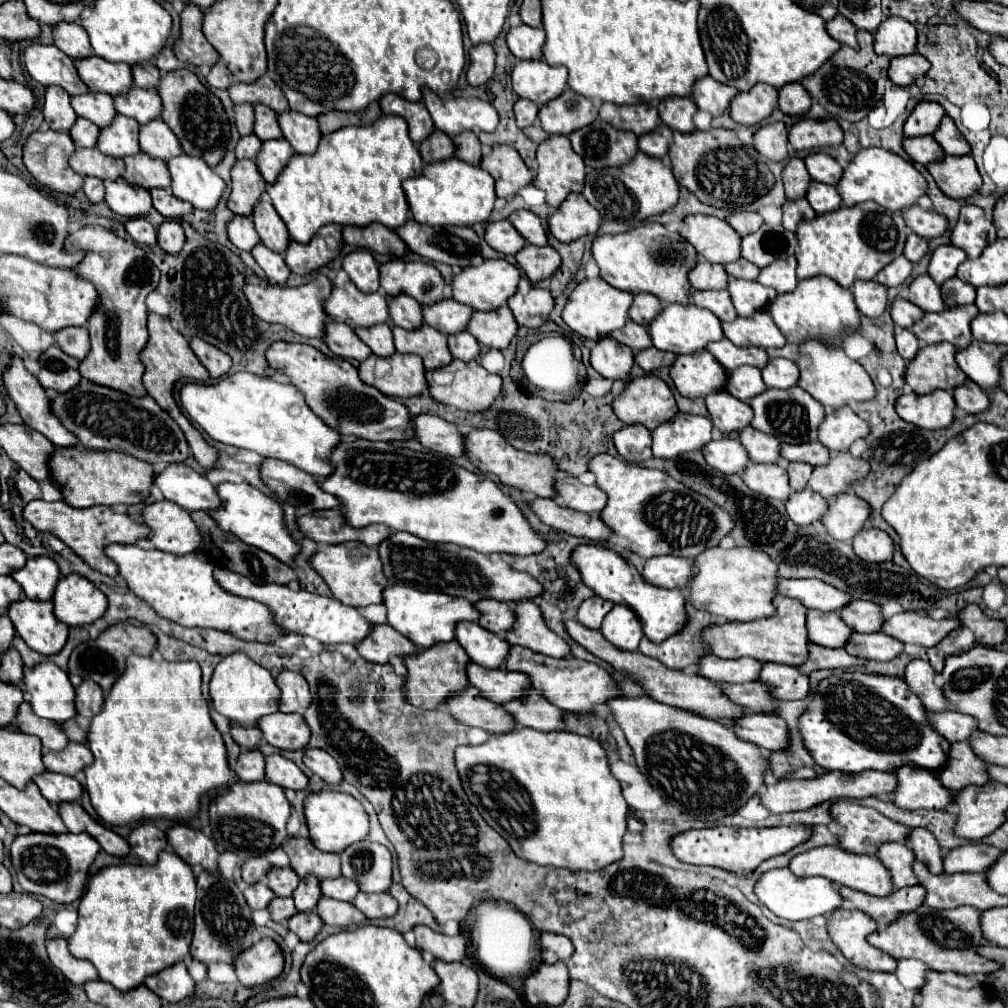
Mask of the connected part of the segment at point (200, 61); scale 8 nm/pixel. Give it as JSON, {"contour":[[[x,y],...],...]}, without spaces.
{"contour":[[[187,5],[181,13],[181,39],[175,43],[175,55],[181,61],[187,61],[197,67],[213,67],[213,63],[219,61],[219,55],[217,49],[205,39],[201,23],[203,11],[197,5]]]}

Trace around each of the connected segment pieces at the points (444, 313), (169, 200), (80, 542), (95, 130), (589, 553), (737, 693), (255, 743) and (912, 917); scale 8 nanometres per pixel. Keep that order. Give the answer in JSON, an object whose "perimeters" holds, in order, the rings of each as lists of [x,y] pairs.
{"perimeters":[[[[445,299],[435,305],[423,305],[425,323],[445,335],[455,335],[465,331],[471,315],[473,309],[469,305],[457,303],[455,299]]],[[[153,189],[149,193],[153,197],[153,207],[167,219],[181,219],[193,211],[191,203],[177,199],[173,193],[165,189]]],[[[43,499],[31,501],[23,509],[23,519],[29,521],[37,531],[47,531],[55,537],[59,537],[65,545],[69,545],[91,569],[105,573],[109,577],[117,575],[117,565],[105,557],[103,547],[109,543],[135,543],[137,539],[143,539],[149,535],[149,529],[131,521],[127,515],[113,513],[109,507],[97,505],[97,507],[87,507],[87,509],[75,509],[67,505],[65,501],[53,501],[47,503]]],[[[77,119],[77,123],[73,125],[73,129],[69,131],[71,139],[75,145],[79,147],[97,147],[97,139],[99,139],[99,127],[89,123],[87,119]]],[[[581,545],[577,551],[573,551],[573,565],[581,571],[583,583],[589,585],[595,591],[595,595],[599,595],[601,599],[631,607],[643,625],[643,633],[651,641],[661,643],[683,627],[683,623],[685,623],[683,593],[677,589],[663,589],[663,587],[645,583],[643,577],[639,575],[639,571],[635,569],[635,565],[625,561],[615,551],[611,551],[603,545]]],[[[759,681],[753,683],[719,683],[721,691],[725,691],[725,695],[735,701],[739,707],[745,707],[749,711],[765,711],[771,713],[775,709],[775,699],[769,695],[767,687]]],[[[231,723],[231,737],[235,739],[235,743],[237,743],[241,749],[259,749],[259,743],[261,743],[263,733],[261,733],[257,727],[243,729],[243,727]]],[[[927,905],[917,907],[905,915],[899,915],[887,929],[879,929],[867,937],[867,941],[895,959],[919,959],[933,971],[953,971],[971,975],[997,971],[999,965],[977,955],[977,947],[985,943],[979,927],[979,909],[957,907],[951,911],[937,911]]]]}

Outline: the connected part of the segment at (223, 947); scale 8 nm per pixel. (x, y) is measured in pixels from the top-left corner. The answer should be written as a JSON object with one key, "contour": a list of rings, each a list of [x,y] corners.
{"contour":[[[201,871],[197,877],[197,907],[195,907],[195,931],[191,943],[191,957],[205,965],[211,963],[233,963],[233,959],[253,945],[253,919],[251,909],[245,903],[243,893],[221,873]]]}

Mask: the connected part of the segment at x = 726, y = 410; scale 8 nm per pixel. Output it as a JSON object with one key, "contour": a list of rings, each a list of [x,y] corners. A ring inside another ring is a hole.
{"contour":[[[717,391],[717,393],[707,395],[705,403],[707,403],[713,425],[725,435],[733,431],[739,433],[741,429],[751,425],[753,409],[749,407],[749,403],[735,399],[727,391]]]}

